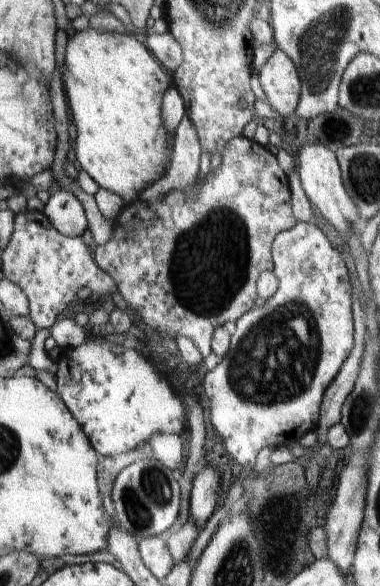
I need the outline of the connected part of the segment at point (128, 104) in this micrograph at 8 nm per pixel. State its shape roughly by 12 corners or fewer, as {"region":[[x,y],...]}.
{"region":[[135,35],[67,39],[76,159],[124,205],[166,173],[173,85]]}

